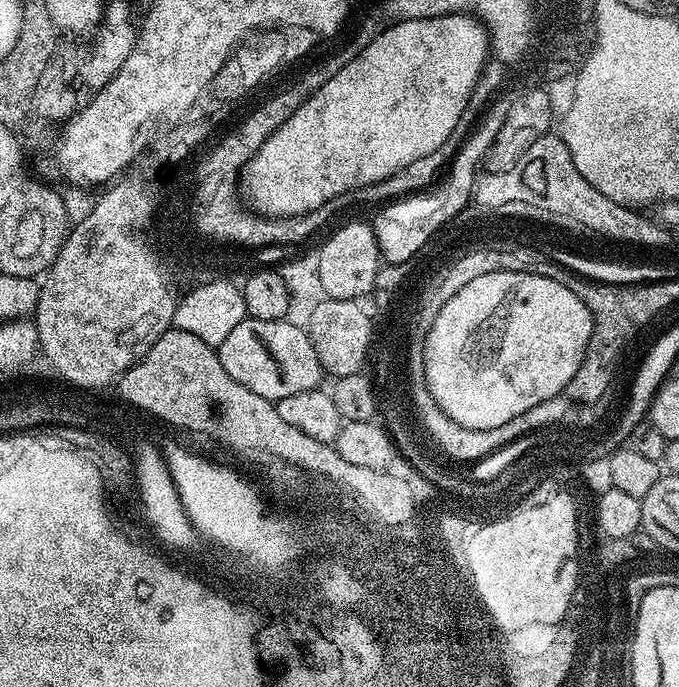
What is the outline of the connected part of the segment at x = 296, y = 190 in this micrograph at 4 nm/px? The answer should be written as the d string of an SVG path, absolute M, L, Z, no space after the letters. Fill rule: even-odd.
M471 14L435 16L434 18L391 24L382 34L378 34L378 38L374 38L374 42L370 42L370 46L366 46L366 50L362 50L362 54L358 54L358 58L354 58L354 62L344 65L342 70L338 70L338 74L334 74L334 78L330 78L313 96L308 97L303 106L293 112L282 127L275 128L268 135L263 146L252 153L252 159L244 165L241 171L238 185L247 207L251 211L269 218L304 216L308 212L318 210L323 204L342 194L382 182L398 170L408 168L410 162L414 162L418 158L426 158L426 154L434 154L434 150L438 150L438 146L442 146L442 142L446 142L446 138L450 138L450 130L454 130L454 126L457 126L464 108L468 105L471 92L475 90L477 82L485 71L484 59L487 61L489 56L490 37L484 25Z

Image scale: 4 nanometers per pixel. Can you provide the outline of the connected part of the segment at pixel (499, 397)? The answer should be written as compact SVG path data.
M529 272L482 274L474 278L474 282L462 286L462 290L458 290L458 294L454 294L454 298L447 300L438 310L428 336L424 339L424 383L428 385L428 392L434 398L434 402L438 402L445 414L454 418L454 422L458 422L458 426L466 426L470 430L494 430L494 426L505 425L510 419L526 414L531 407L559 396L567 389L569 382L578 373L584 355L587 354L592 329L593 319L590 310L583 304L582 298L574 294L573 290L566 290L562 282Z

